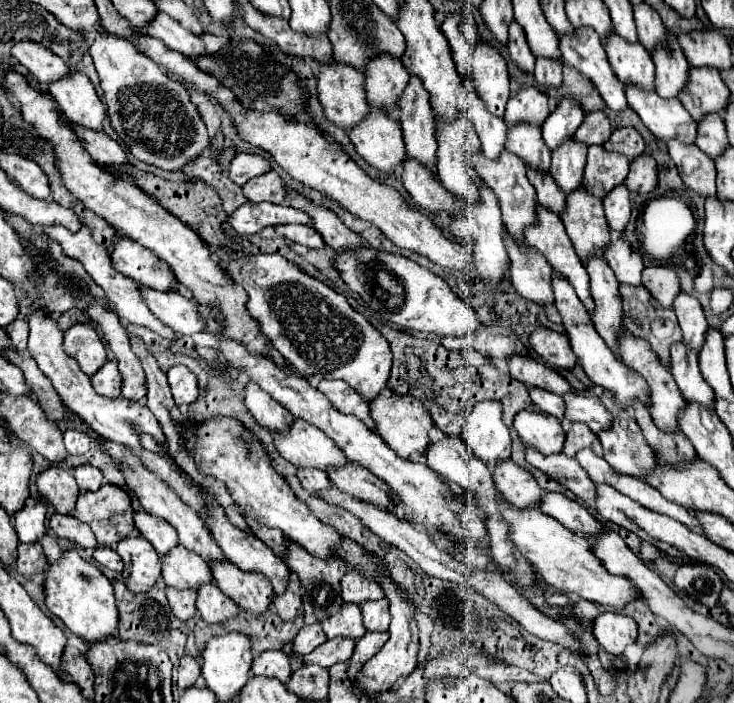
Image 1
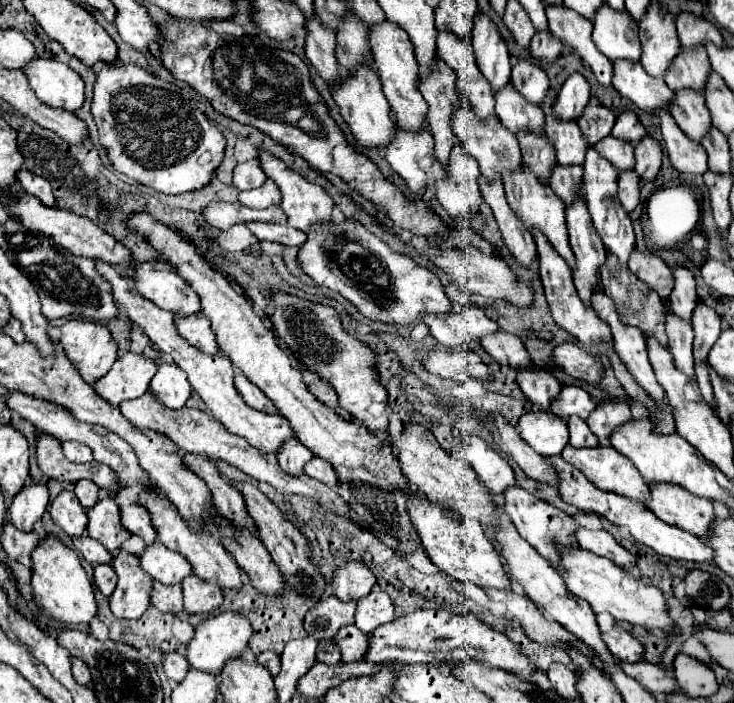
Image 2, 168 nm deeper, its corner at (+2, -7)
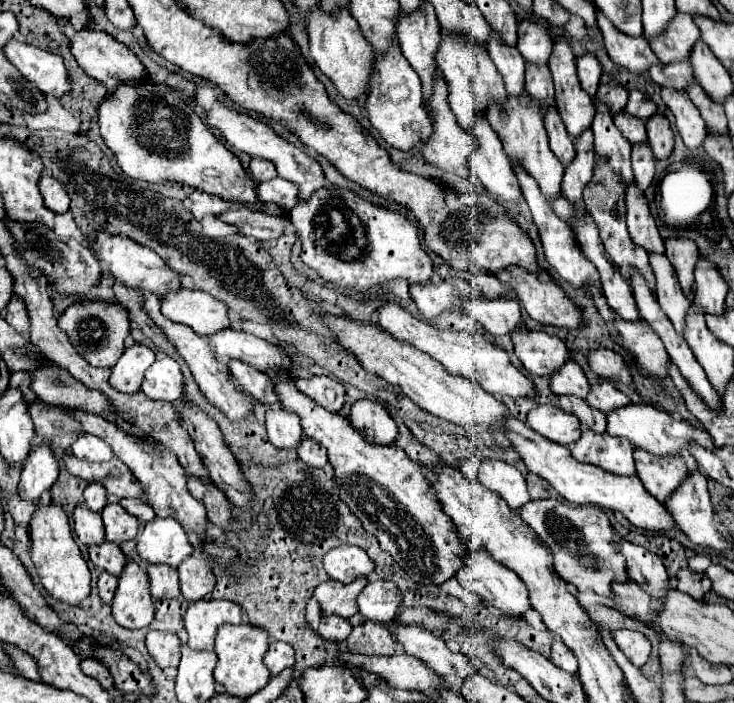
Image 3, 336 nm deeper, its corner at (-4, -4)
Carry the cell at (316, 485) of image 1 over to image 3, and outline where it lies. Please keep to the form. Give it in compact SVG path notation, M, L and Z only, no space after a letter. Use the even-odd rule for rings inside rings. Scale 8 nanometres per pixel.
M268 409L266 411L266 429L268 439L282 449L296 447L302 439L302 427L296 413L284 409Z

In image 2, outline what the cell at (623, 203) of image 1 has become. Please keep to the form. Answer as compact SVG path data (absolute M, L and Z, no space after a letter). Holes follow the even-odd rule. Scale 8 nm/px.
M632 170L620 172L618 176L618 198L620 204L626 212L632 212L638 206L638 196L640 196L640 184L636 180L636 174Z

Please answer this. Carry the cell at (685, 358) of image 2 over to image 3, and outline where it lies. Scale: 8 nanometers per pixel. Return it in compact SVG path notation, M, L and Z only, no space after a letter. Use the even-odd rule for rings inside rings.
M652 251L648 253L648 257L650 257L650 267L654 269L654 277L656 277L658 303L664 309L664 313L670 317L670 321L674 323L676 331L682 335L684 317L686 317L686 309L690 307L690 301L682 293L682 289L678 285L678 277L676 277L674 267L668 261L668 257L664 253L652 253Z

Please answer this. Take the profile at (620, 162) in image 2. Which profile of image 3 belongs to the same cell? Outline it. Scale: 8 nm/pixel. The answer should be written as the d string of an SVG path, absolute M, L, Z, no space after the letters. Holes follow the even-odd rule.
M620 111L620 113L614 115L614 123L622 131L622 135L628 141L632 141L632 145L646 141L646 127L644 127L646 123L642 119L638 119L638 117L634 117L634 115L626 113L626 111Z

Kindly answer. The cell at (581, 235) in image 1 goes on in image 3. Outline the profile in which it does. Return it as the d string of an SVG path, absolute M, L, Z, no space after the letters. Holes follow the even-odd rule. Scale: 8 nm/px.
M548 107L544 115L544 125L550 139L550 149L554 155L562 161L562 165L568 165L574 159L574 143L570 135L566 133L566 127L562 123L562 117L556 107Z

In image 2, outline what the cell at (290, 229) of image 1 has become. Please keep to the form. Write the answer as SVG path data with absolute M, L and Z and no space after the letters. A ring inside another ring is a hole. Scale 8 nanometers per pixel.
M246 224L258 240L270 240L270 242L278 242L278 244L286 244L286 246L302 246L306 242L306 234L284 226L284 224Z

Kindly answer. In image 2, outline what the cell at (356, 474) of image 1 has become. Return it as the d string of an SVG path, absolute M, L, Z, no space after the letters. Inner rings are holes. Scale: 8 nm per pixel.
M314 456L314 458L308 462L308 468L304 468L304 472L306 472L310 478L316 478L316 480L324 482L324 484L330 486L330 488L338 488L338 486L340 486L340 478L338 478L334 466L332 466L328 460L320 458L320 456Z

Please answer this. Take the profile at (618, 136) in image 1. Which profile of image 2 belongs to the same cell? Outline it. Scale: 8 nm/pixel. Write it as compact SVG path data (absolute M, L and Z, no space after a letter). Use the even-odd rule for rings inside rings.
M622 112L612 128L612 136L620 140L628 140L630 144L638 144L646 136L646 130L638 122L634 112Z

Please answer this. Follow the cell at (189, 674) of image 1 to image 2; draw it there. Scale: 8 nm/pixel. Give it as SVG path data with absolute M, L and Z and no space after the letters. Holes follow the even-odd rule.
M168 654L164 658L164 672L170 678L170 682L180 684L186 678L188 670L190 670L190 664L188 664L188 660L184 656L180 656L180 654Z

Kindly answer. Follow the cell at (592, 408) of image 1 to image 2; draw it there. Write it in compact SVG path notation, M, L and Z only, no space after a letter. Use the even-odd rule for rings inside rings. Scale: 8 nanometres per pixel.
M564 386L550 410L562 420L570 420L570 416L580 416L582 420L588 420L588 416L596 410L596 402L586 390L578 386Z

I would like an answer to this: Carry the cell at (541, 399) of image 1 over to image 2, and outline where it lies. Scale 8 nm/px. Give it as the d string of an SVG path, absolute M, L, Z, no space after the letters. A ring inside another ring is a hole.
M544 370L536 372L518 372L518 386L524 392L524 396L536 404L540 410L548 410L552 400L560 394L562 386L554 376L550 376Z

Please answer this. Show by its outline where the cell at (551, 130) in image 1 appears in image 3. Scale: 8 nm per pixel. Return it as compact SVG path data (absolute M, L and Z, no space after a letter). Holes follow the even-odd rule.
M584 53L578 57L578 79L582 83L582 89L588 91L590 97L596 95L596 89L598 89L598 83L600 83L600 73L602 73L602 67L596 59L594 53Z

